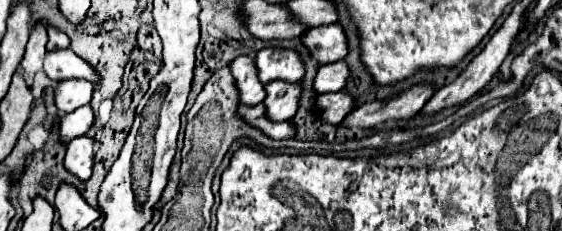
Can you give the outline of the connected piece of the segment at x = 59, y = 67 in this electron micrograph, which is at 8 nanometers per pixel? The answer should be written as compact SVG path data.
M73 50L49 52L45 58L45 74L55 82L63 82L65 78L85 78L93 84L101 82L97 70L81 56L77 56Z

